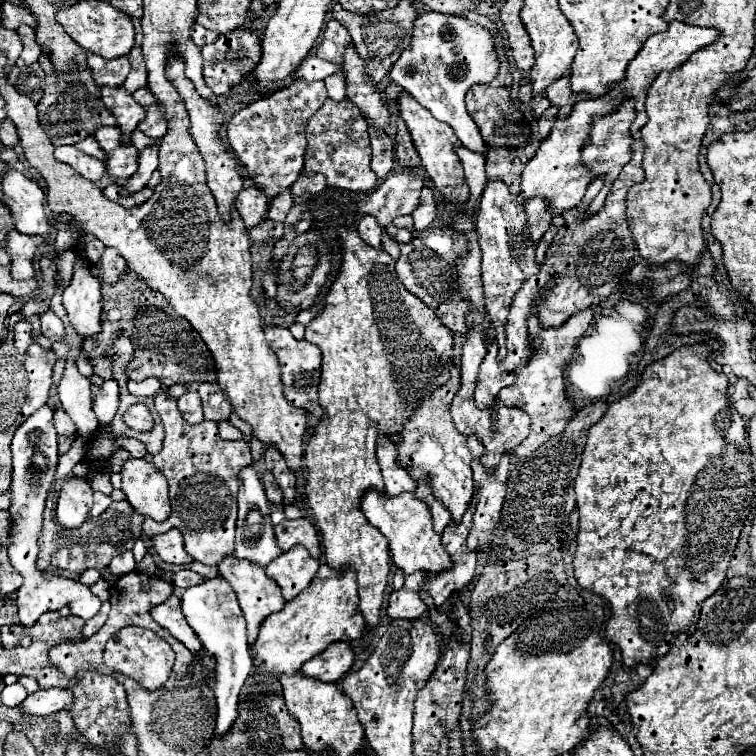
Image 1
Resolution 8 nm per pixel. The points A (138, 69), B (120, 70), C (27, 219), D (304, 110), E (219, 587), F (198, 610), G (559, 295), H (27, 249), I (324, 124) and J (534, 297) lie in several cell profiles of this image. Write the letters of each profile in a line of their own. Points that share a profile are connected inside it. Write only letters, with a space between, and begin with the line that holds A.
A
B
C
D
E F
G J
H
I

